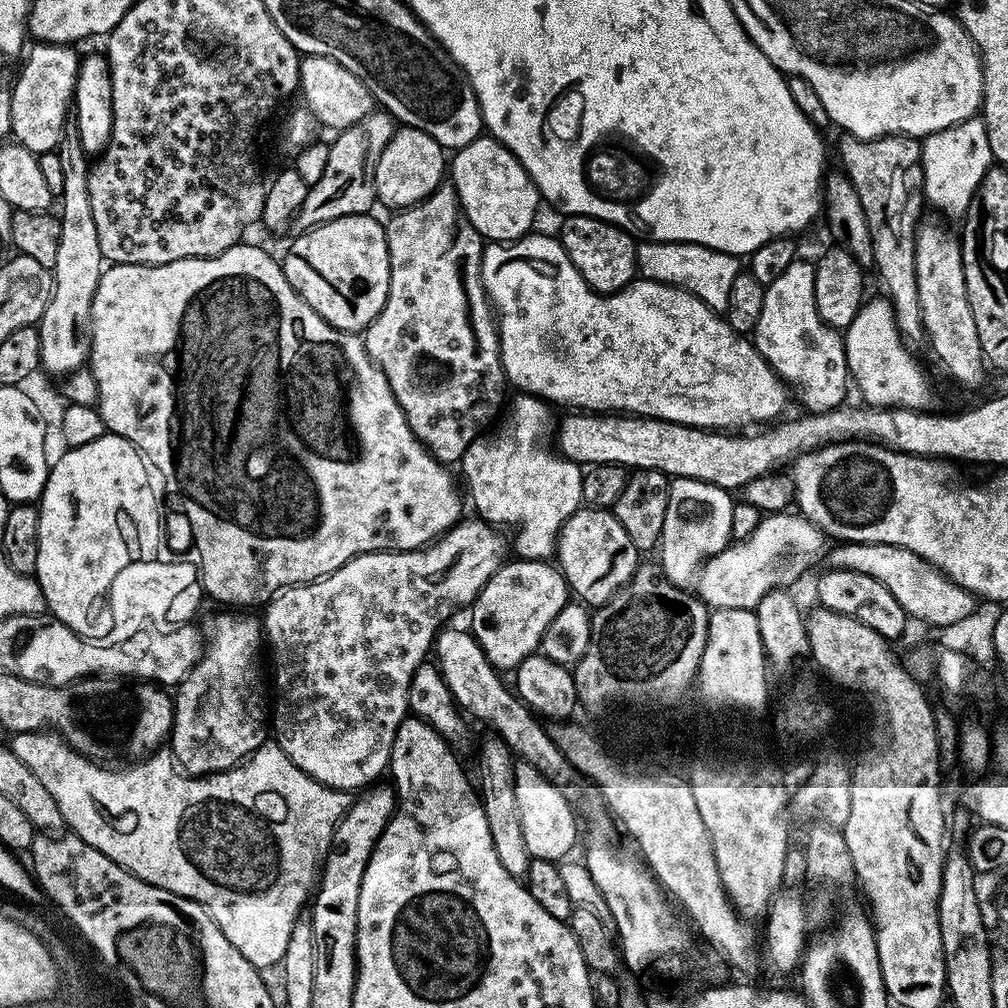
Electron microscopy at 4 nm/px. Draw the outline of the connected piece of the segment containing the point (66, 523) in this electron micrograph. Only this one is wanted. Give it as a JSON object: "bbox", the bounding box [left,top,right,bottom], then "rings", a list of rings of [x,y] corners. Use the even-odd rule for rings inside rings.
{"bbox":[34,434,166,639],"rings":[[[115,434],[100,436],[81,448],[69,448],[62,460],[49,469],[43,494],[38,501],[40,545],[34,576],[45,592],[48,608],[56,608],[55,619],[67,621],[68,616],[78,616],[84,622],[82,634],[85,639],[108,636],[115,626],[113,613],[110,615],[96,611],[99,596],[105,597],[109,593],[115,574],[128,564],[156,562],[162,554],[166,536],[164,516],[160,512],[159,502],[152,497],[148,472],[149,465],[140,449]],[[148,524],[156,524],[156,540],[152,540],[152,548],[144,548],[144,540],[136,536],[136,528],[148,528]]]}

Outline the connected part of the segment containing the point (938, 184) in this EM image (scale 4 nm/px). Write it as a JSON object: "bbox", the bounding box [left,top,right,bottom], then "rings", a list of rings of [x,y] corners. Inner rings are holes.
{"bbox":[920,119,994,217],"rings":[[[983,119],[964,120],[923,137],[920,164],[924,167],[925,201],[941,208],[948,216],[963,217],[972,207],[972,199],[980,189],[982,178],[994,164]]]}

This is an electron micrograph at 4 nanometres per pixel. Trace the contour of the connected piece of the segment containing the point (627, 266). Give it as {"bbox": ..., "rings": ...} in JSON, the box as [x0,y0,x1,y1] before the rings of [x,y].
{"bbox":[558,216,637,294],"rings":[[[593,216],[563,217],[564,225],[558,231],[560,244],[566,250],[570,262],[582,274],[582,278],[596,292],[611,294],[627,288],[637,275],[636,245],[637,241],[623,228]]]}

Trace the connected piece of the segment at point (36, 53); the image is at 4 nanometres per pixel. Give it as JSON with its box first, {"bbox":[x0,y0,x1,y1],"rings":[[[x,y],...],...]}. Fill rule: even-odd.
{"bbox":[10,42,81,153],"rings":[[[39,42],[31,45],[32,53],[16,80],[16,85],[11,85],[12,101],[10,102],[10,122],[12,123],[11,135],[15,143],[22,145],[26,150],[34,153],[54,152],[59,149],[60,141],[64,138],[64,129],[70,120],[70,105],[76,95],[76,75],[80,69],[81,57],[76,56],[76,48],[66,44],[42,44]]]}

